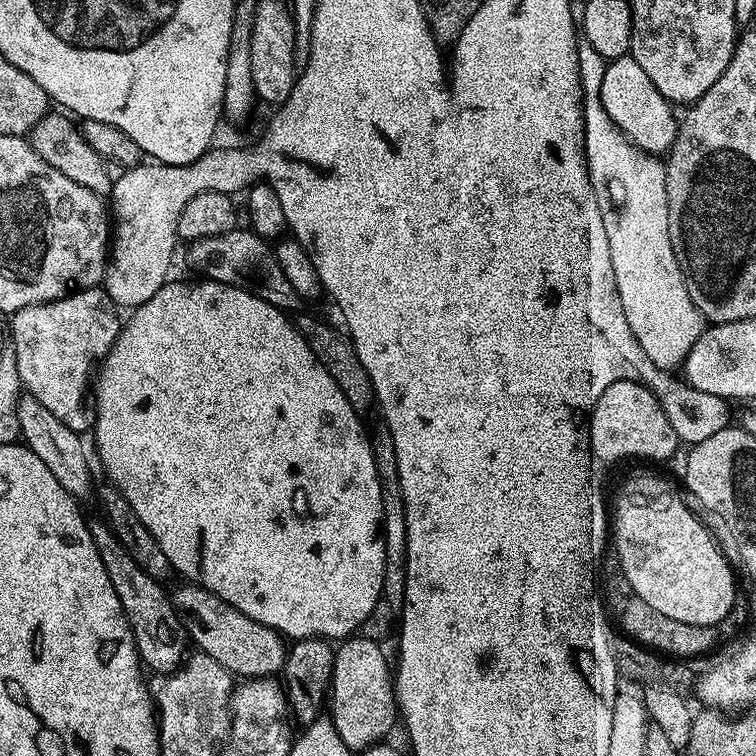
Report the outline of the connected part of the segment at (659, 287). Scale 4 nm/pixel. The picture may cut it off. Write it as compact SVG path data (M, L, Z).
M603 110L603 112L584 112L584 153L588 155L588 173L598 198L598 210L602 210L602 227L606 229L606 242L610 242L610 262L614 266L614 278L618 286L618 294L622 298L622 310L626 314L626 322L630 322L630 330L636 339L636 347L646 350L650 362L654 362L658 367L668 370L673 367L671 364L677 363L679 365L687 359L688 352L694 346L696 340L699 339L701 333L704 332L706 321L690 298L688 283L684 281L684 272L680 269L680 263L674 254L674 246L670 242L670 222L668 221L668 203L666 202L666 174L664 173L665 165L661 161L659 164L656 161L659 159L655 155L640 151L631 140L624 144L629 136L623 129L616 132L619 125L612 128L615 122L613 121L608 124L610 114L604 116L605 113L606 110Z

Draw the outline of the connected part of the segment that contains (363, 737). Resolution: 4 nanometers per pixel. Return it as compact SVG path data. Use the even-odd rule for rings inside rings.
M353 635L336 648L336 661L330 681L330 719L342 742L353 750L371 748L381 743L392 727L398 724L398 705L394 672L375 639ZM376 643L376 644L375 644Z

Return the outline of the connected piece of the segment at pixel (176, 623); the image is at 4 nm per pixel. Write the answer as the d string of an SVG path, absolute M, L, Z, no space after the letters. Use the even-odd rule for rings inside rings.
M92 520L88 523L88 529L96 543L98 554L110 574L114 594L118 594L118 602L122 602L122 610L134 634L134 642L140 652L141 661L156 672L175 673L185 663L184 651L190 648L190 637L188 631L184 629L183 619L176 610L173 597L169 594L167 596L163 590L165 587L135 564L134 558L127 553L107 527L102 528Z

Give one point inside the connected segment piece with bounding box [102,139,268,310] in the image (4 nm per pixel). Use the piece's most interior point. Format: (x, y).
(147, 199)

